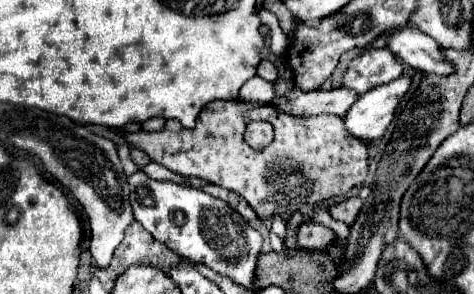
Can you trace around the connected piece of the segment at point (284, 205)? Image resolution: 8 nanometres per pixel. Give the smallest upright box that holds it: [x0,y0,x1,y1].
[119,100,367,218]

